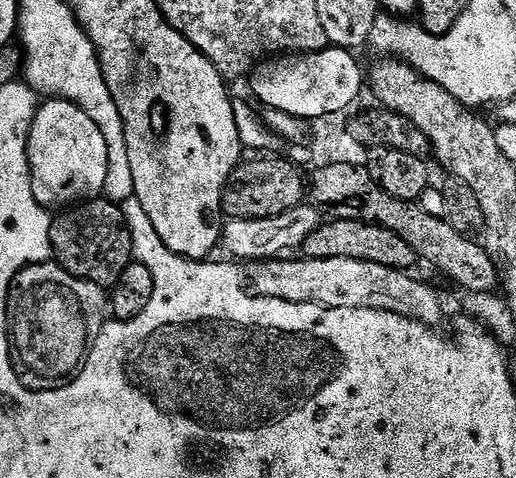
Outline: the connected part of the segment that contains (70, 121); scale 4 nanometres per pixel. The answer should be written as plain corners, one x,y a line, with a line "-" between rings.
48,100
37,109
32,127
28,133
28,167
32,173
32,191
36,201
45,208
68,208
81,200
91,199
99,190
106,187
108,175
108,149
102,132
98,132
98,124
82,112
72,102

